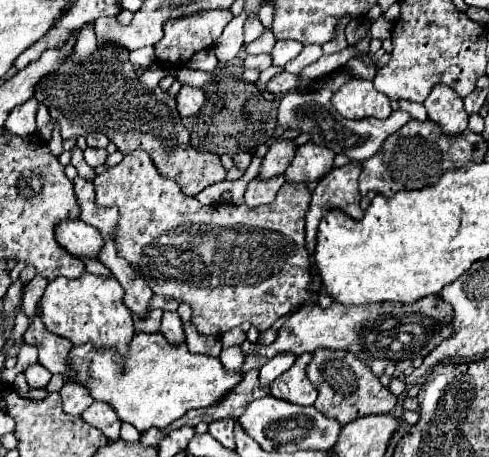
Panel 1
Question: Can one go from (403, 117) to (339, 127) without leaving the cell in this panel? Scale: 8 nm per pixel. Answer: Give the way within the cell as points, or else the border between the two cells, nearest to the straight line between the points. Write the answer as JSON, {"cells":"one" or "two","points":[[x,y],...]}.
{"cells":"one","points":[[370,127]]}

